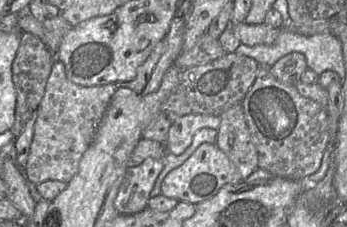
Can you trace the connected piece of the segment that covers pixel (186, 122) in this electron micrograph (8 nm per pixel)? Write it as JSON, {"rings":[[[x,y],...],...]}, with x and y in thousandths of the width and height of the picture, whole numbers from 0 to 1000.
{"rings":[[[542,502],[496,524],[476,621],[478,661],[501,683],[524,678],[550,634],[556,599],[582,564],[625,573],[634,511],[599,502]]]}

